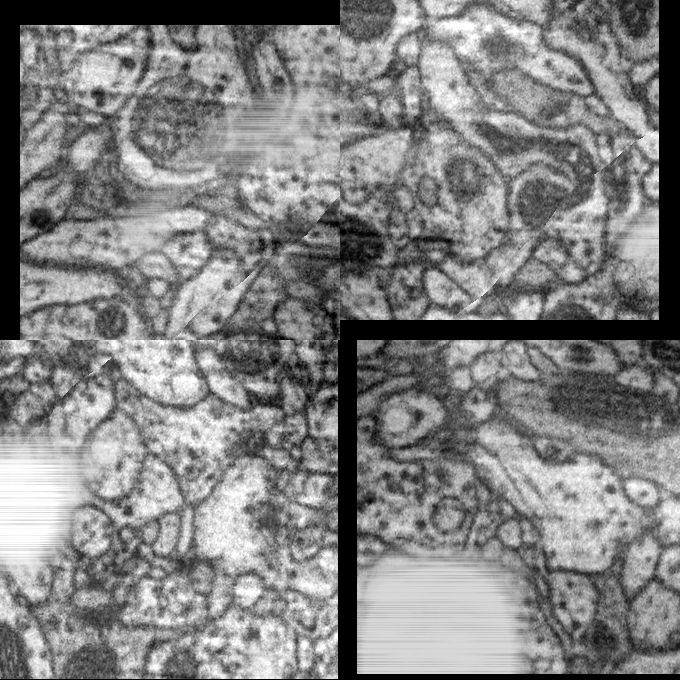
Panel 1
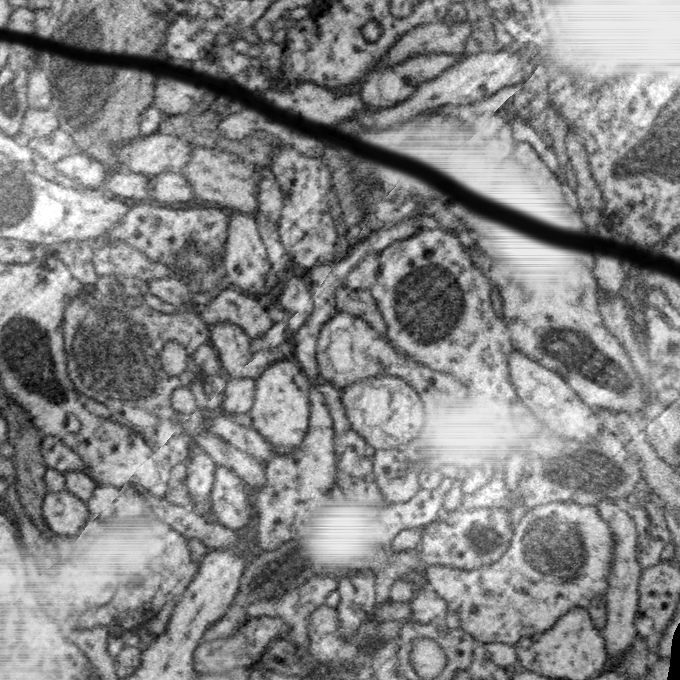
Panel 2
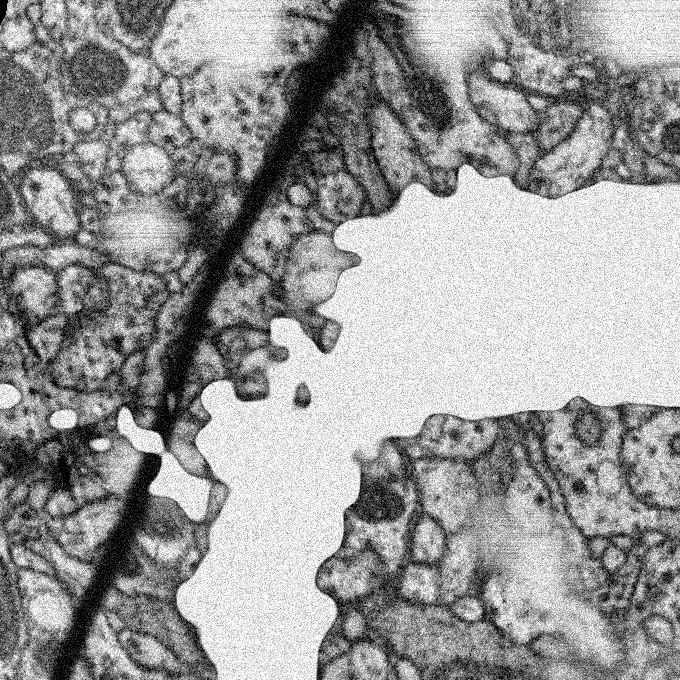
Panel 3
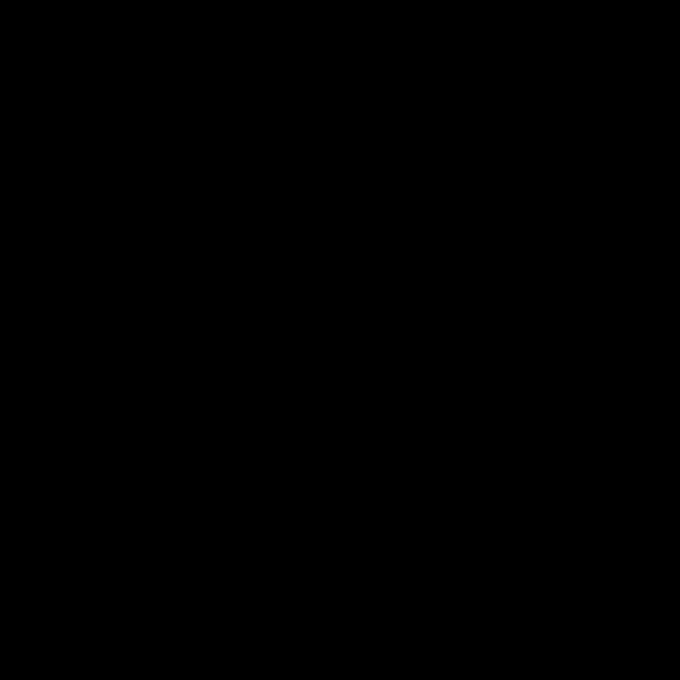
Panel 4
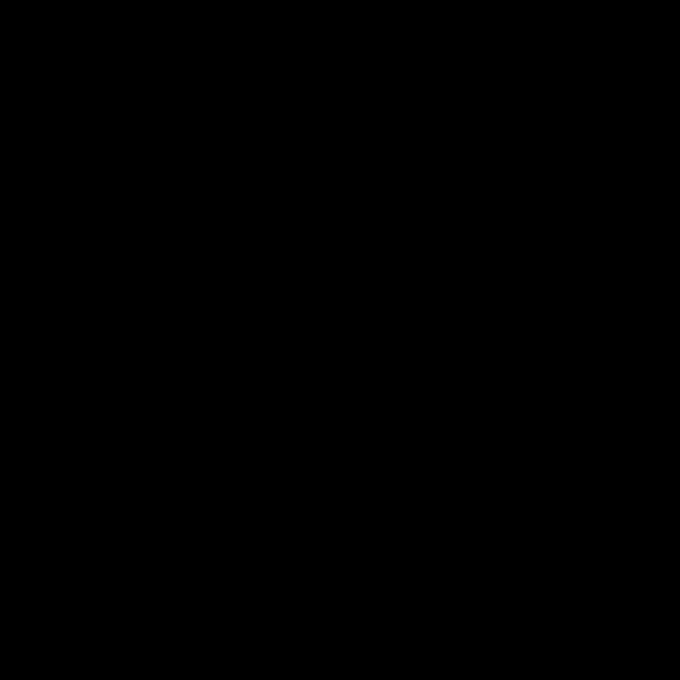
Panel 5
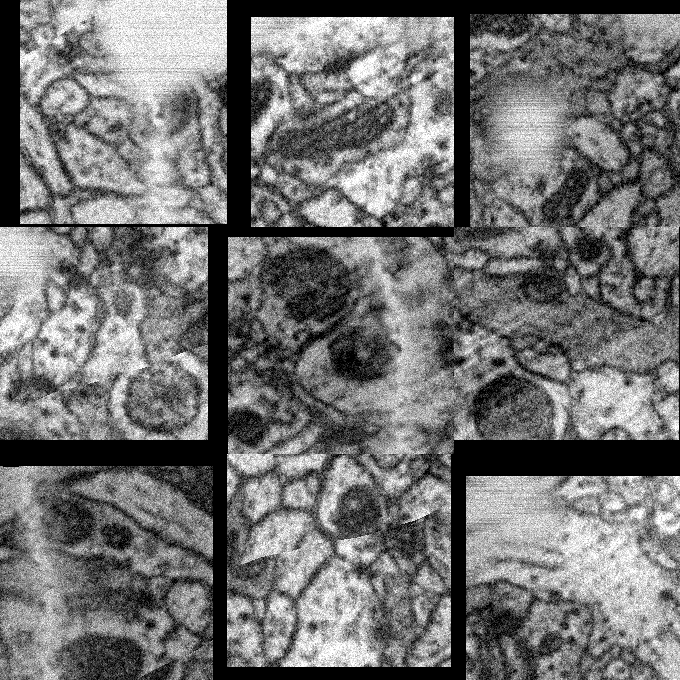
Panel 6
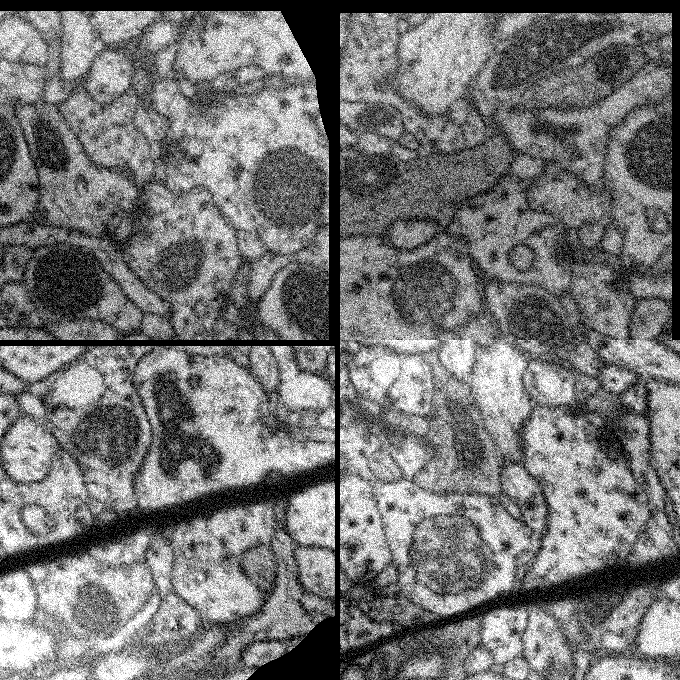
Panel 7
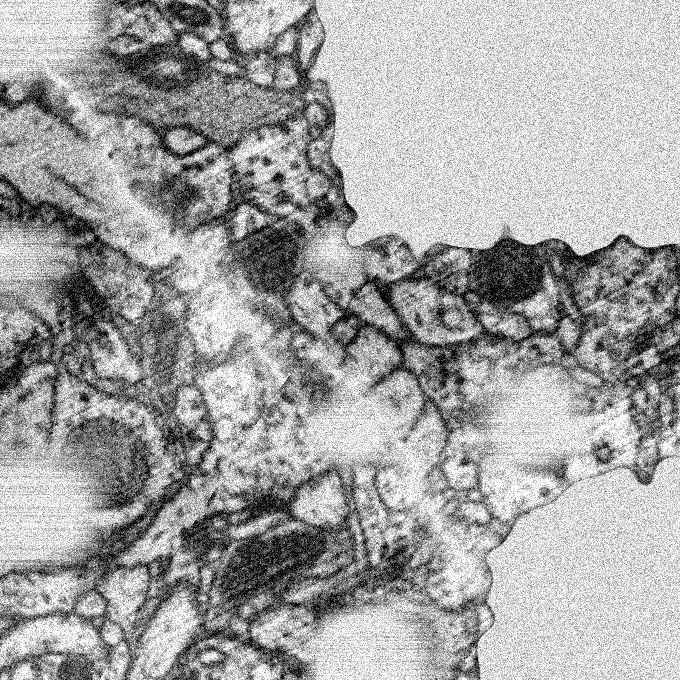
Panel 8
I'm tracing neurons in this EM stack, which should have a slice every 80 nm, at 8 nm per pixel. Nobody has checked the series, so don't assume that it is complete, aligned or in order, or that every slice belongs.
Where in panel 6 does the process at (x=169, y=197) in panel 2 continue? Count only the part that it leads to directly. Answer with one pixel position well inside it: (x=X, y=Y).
(x=301, y=494)

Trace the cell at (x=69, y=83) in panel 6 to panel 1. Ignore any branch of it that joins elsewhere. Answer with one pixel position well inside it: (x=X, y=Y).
(x=116, y=340)

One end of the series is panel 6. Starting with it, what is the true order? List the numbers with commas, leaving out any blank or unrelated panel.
6, 7, 8, 1, 3, 2

